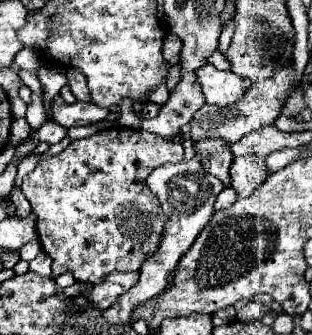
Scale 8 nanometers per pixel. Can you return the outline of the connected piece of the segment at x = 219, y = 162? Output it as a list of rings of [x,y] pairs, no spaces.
[[[205,140],[199,152],[205,156],[205,168],[209,168],[209,172],[213,172],[213,176],[217,176],[225,186],[231,186],[229,166],[233,162],[233,154],[229,146],[221,144],[221,140]]]

